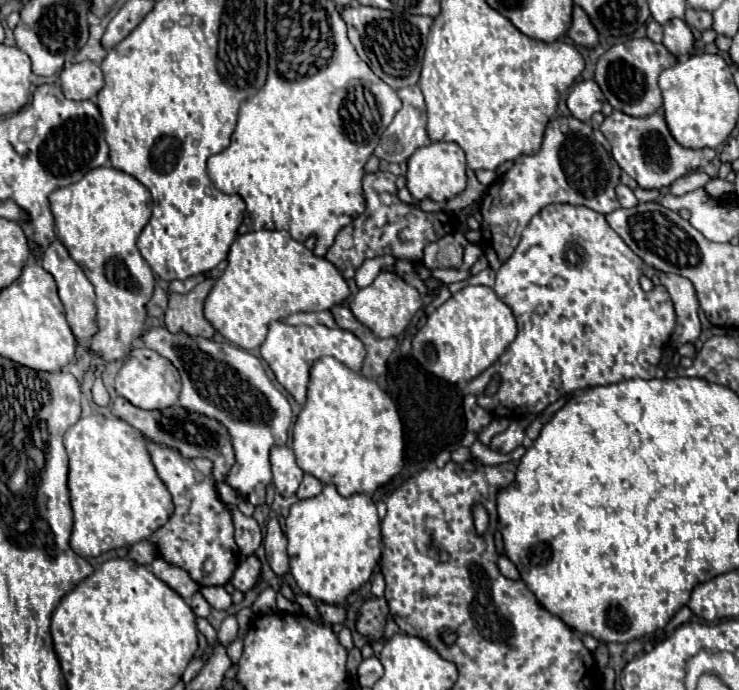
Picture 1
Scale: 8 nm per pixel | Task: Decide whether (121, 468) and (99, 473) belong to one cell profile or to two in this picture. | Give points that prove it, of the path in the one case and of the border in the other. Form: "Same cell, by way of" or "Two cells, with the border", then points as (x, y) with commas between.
Same cell, by way of (115, 469)

